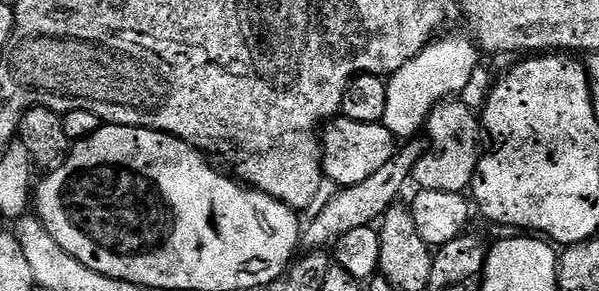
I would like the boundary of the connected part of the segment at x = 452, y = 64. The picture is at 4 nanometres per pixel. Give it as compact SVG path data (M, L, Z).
M460 35L437 37L429 43L418 57L406 61L402 69L398 69L387 80L386 113L383 125L393 133L400 131L416 131L425 126L430 114L437 105L446 99L459 96L459 91L468 87L472 74L482 58L477 44L471 38L463 39Z

